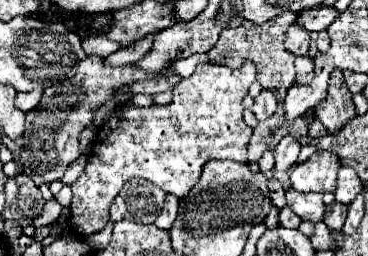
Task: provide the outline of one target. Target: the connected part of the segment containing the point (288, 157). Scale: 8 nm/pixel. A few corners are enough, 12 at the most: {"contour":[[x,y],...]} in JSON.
{"contour":[[284,137],[274,149],[276,169],[296,165],[300,143]]}

